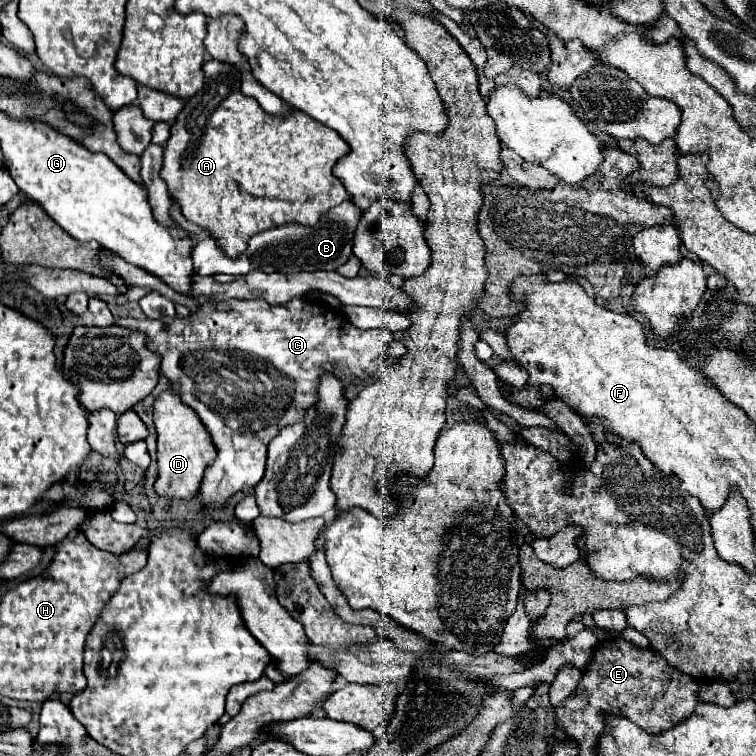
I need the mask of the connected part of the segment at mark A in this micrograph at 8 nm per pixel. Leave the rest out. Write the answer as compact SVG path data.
M206 61L202 71L202 91L188 99L170 129L172 135L164 147L164 167L160 177L168 185L170 199L180 205L182 215L190 223L206 229L224 255L238 259L254 235L286 223L306 227L316 225L324 213L340 205L344 199L350 199L342 181L332 173L336 159L348 153L348 143L344 143L334 129L322 127L302 111L294 109L288 117L266 115L256 99L240 93L240 73L236 67Z

